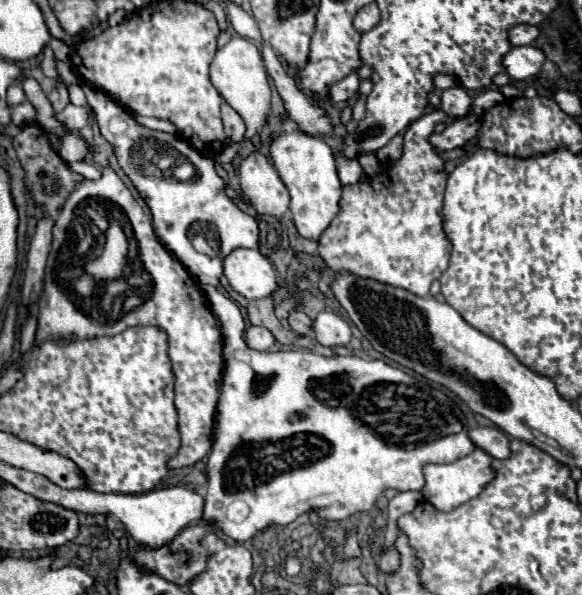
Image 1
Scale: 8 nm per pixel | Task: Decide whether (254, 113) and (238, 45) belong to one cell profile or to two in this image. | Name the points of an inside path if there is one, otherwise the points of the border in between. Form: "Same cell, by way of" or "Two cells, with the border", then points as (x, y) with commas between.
Same cell, by way of (238, 85)

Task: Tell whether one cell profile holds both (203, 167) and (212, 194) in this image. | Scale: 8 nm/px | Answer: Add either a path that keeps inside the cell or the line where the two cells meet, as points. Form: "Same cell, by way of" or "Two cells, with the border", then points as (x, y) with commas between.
Same cell, by way of (208, 180)

